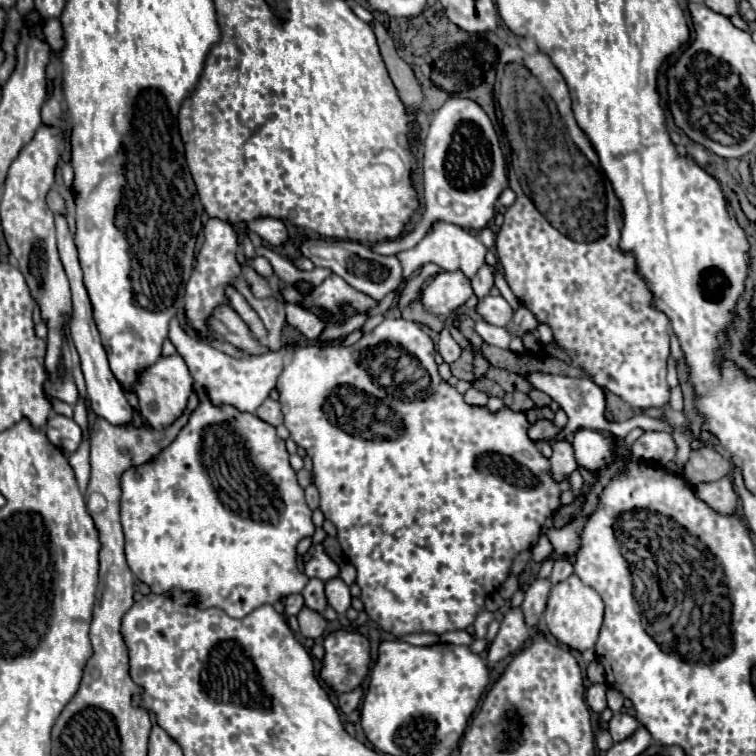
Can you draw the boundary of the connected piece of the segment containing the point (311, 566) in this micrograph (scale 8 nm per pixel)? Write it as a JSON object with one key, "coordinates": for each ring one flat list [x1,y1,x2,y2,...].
{"coordinates":[[317,545,313,557,309,559,309,563,305,563,305,575,317,577,321,581,327,581,327,579,339,575,339,567,337,567,337,563,333,563,329,559,325,549,321,545]]}

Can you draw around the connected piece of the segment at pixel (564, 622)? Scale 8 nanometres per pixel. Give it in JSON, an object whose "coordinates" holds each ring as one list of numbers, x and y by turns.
{"coordinates":[[573,573,571,577,567,577,565,581,561,581,559,585,553,587,543,617,545,617,545,623,551,631,551,635,559,643,583,653,587,649,593,649,595,643,597,643,599,629,601,629,601,623,603,623,603,609,605,609,605,605,601,601,599,593,595,589,591,589,589,585,585,585]]}

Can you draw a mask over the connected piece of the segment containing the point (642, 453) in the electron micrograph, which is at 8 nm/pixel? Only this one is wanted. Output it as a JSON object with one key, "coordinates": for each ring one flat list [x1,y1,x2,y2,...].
{"coordinates":[[645,431,631,447,633,455,651,465,667,465,669,461,675,459,677,453,677,443,671,433,665,431]]}

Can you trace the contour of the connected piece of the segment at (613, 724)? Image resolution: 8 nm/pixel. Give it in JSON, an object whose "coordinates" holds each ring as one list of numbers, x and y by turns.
{"coordinates":[[615,713,611,717,611,721,609,721,609,733,611,733,611,737,613,737,615,743,627,739,637,727,639,727,637,719,631,717,631,715,627,715,627,713]]}

